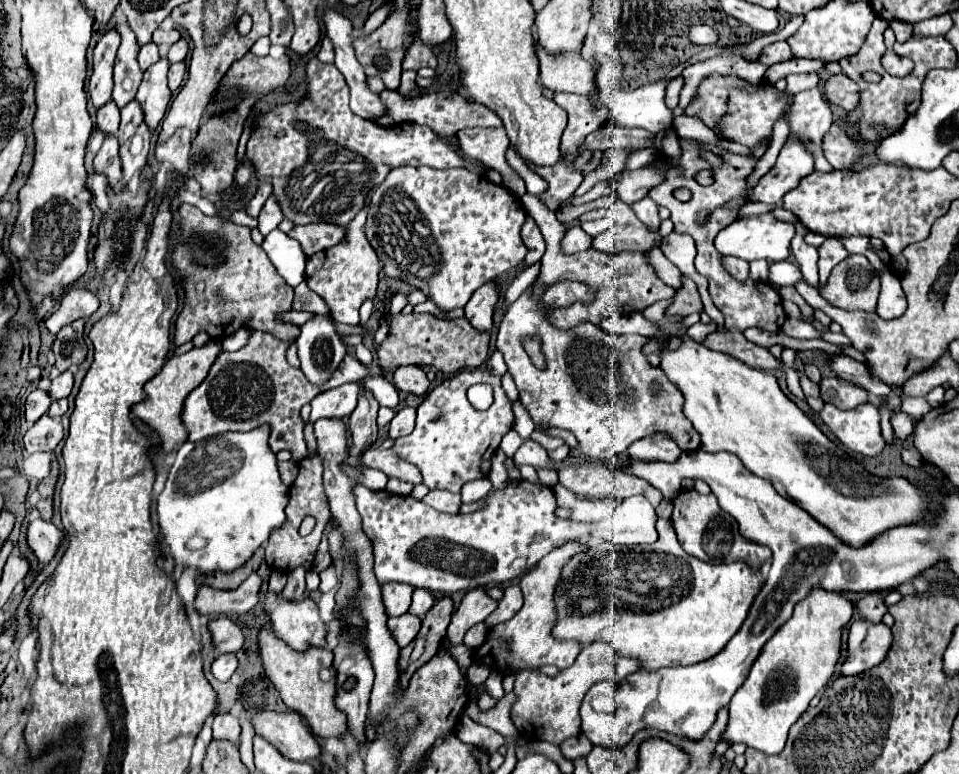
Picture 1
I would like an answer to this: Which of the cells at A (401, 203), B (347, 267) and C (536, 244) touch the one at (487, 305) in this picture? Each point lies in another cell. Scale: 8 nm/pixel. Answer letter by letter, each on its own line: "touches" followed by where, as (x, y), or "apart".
A: touches (476, 289)
B: apart
C: apart

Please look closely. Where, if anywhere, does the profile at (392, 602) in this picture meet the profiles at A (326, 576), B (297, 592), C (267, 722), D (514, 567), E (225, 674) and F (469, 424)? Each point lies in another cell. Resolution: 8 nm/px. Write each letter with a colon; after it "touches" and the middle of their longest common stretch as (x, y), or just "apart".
A: apart
B: apart
C: apart
D: touches (399, 582)
E: apart
F: apart

